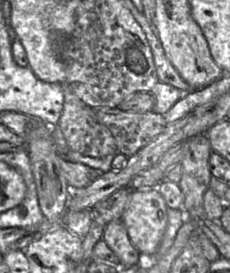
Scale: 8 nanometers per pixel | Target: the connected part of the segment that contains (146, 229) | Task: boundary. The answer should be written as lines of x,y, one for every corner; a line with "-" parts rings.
157,188
131,190
121,220
132,244
143,256
153,256
162,242
168,207

